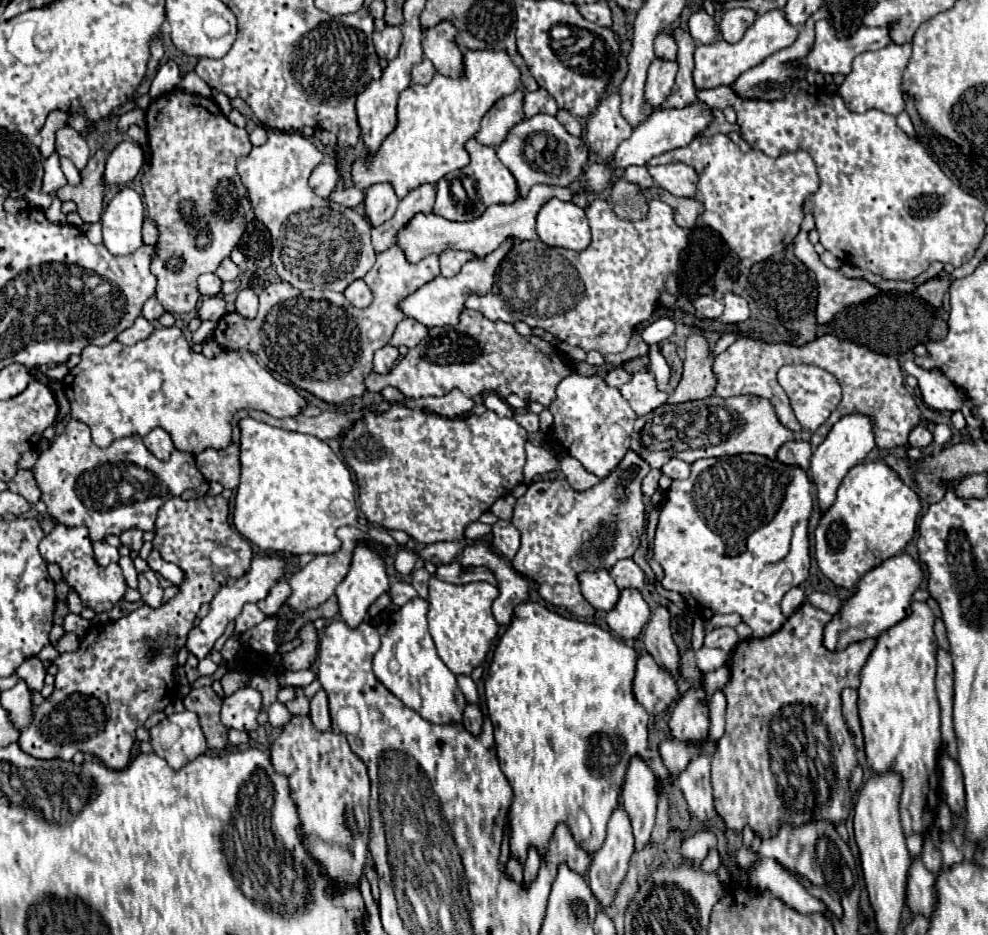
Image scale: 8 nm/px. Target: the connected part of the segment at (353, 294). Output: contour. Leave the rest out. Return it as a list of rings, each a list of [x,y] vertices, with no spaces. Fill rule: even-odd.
[[[356,279],[356,283],[350,283],[350,285],[346,287],[344,295],[346,295],[346,299],[348,299],[354,307],[368,307],[368,305],[372,303],[372,299],[374,299],[370,287],[368,287],[362,279]]]

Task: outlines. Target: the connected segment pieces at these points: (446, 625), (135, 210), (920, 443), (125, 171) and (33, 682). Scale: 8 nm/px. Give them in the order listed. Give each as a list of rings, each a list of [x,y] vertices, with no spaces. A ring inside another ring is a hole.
[[[436,577],[430,579],[430,611],[428,625],[436,643],[438,657],[454,675],[470,675],[486,659],[492,641],[498,635],[498,623],[492,615],[492,603],[498,597],[498,589],[486,581],[452,585]]]
[[[126,187],[118,191],[102,213],[104,245],[112,255],[130,255],[142,245],[144,205],[140,195]]]
[[[918,425],[910,431],[908,443],[910,443],[910,447],[928,447],[932,443],[932,431],[924,425]]]
[[[122,141],[108,157],[104,181],[106,185],[122,185],[136,177],[144,163],[144,153],[134,141]]]
[[[36,657],[26,659],[26,661],[18,667],[16,673],[28,683],[28,687],[30,687],[32,693],[34,693],[34,691],[42,691],[46,671],[44,671],[44,665],[42,665],[40,659],[36,659]]]

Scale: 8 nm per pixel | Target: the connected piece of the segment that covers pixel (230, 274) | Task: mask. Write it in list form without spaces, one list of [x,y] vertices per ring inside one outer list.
[[[230,257],[224,259],[224,261],[220,263],[218,271],[216,271],[216,275],[218,275],[222,281],[234,281],[234,279],[238,277],[238,273],[240,273],[240,269],[238,269],[238,265],[236,265]]]

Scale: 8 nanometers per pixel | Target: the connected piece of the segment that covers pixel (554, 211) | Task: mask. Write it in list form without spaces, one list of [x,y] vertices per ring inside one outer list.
[[[550,199],[538,213],[536,231],[540,241],[550,247],[566,247],[584,251],[590,245],[590,227],[580,209],[574,203]]]

